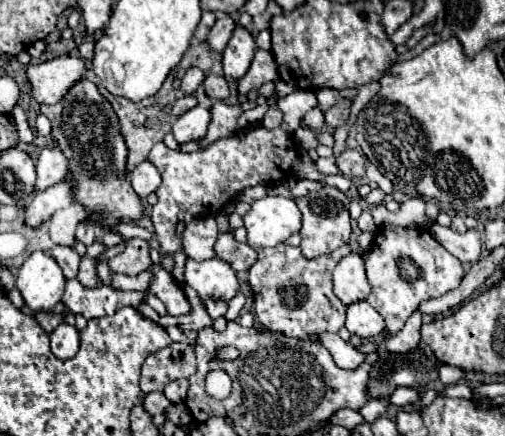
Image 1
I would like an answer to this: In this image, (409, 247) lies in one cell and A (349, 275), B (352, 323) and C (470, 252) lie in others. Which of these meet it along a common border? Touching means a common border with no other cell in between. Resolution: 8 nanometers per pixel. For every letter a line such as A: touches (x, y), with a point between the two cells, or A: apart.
A: touches (366, 277)
B: touches (377, 312)
C: touches (446, 248)

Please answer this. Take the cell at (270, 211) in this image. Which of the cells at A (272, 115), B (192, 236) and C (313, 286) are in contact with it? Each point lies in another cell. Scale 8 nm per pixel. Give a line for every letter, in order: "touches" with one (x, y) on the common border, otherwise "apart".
A: apart
B: apart
C: touches (270, 246)

